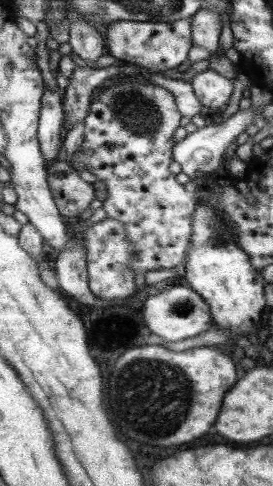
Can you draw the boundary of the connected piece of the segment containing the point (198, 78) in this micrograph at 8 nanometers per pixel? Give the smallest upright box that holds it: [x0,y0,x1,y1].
[191,69,232,110]

